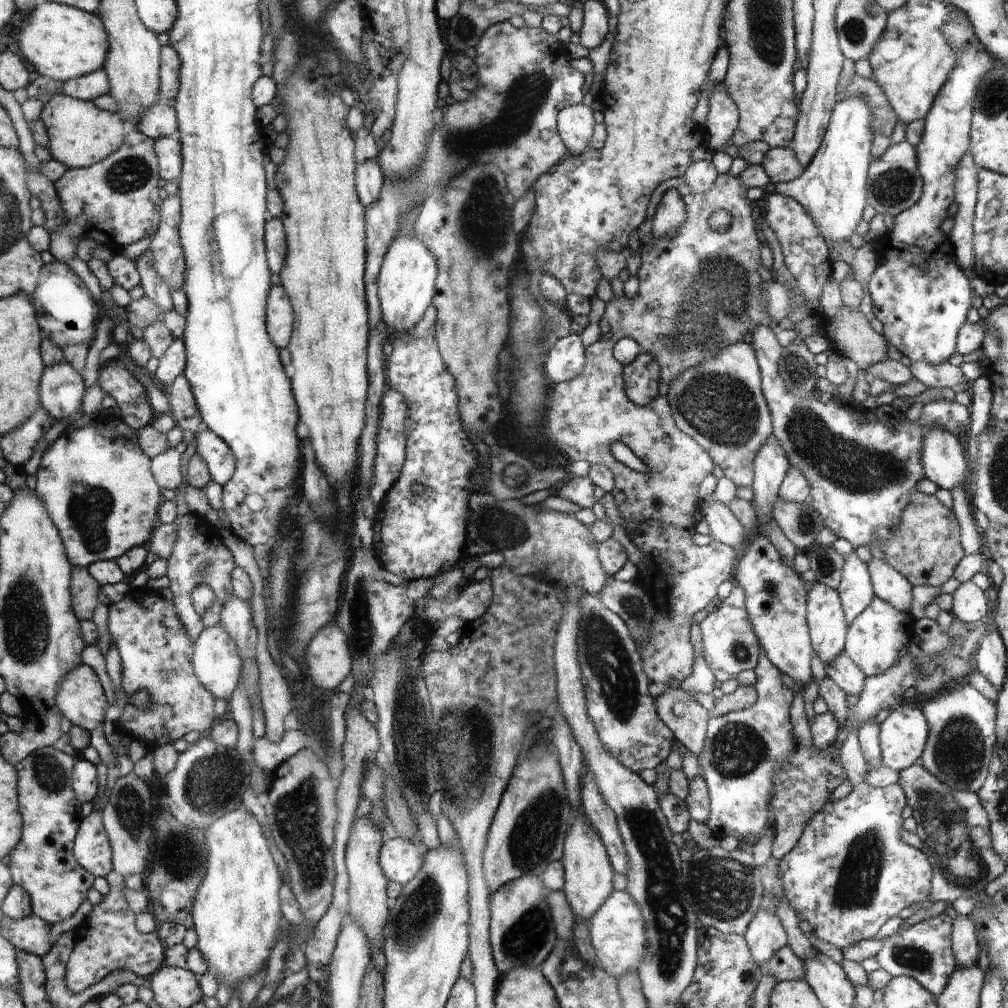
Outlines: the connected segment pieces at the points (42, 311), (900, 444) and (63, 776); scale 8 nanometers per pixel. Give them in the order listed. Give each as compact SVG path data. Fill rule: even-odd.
M53 261L45 264L32 303L42 333L45 336L48 335L59 349L64 350L65 346L71 344L90 342L94 328L96 328L96 304L94 301L81 277L68 264Z
M758 323L751 333L751 344L756 350L757 360L761 367L761 389L772 412L773 435L782 444L791 466L799 468L808 479L811 488L808 502L821 514L825 526L837 538L846 538L854 550L860 547L869 548L874 536L878 536L876 544L879 546L879 542L893 533L897 527L902 509L908 502L909 494L916 490L918 481L925 476L923 464L920 462L925 428L928 425L940 425L959 438L963 436L963 430L968 430L968 426L970 426L969 407L945 399L932 401L924 405L921 415L915 422L910 423L904 417L896 431L887 429L878 420L876 424L870 422L867 410L862 404L852 406L837 398L822 403L818 399L818 395L798 398L788 392L782 380L778 362L783 347L778 343L776 335L769 325L764 323Z
M42 747L15 766L23 829L20 842L11 855L12 865L9 868L14 882L21 884L28 892L33 914L50 924L61 923L74 916L78 912L78 906L85 902L86 892L92 888L92 880L94 880L94 875L76 862L73 853L73 842L82 820L82 802L71 785L73 783L72 764L74 760L63 751L60 752L54 747Z

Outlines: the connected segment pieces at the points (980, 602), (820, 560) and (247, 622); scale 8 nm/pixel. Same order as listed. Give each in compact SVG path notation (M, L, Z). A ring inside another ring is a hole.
M966 581L960 583L953 593L953 607L950 610L955 614L956 620L973 623L984 618L988 612L988 599L985 592L974 584Z
M815 544L804 553L809 558L810 569L816 574L816 582L837 590L841 583L845 557L832 545Z
M234 594L221 607L221 624L226 628L231 639L238 644L242 652L247 652L248 632L253 626L249 601L242 600Z

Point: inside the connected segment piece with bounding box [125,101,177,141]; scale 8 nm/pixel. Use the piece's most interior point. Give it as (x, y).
(160, 121)

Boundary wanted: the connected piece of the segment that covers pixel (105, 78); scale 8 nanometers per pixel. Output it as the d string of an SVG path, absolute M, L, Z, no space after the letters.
M104 67L97 68L93 73L68 79L61 88L62 94L85 101L93 101L103 94L108 94L110 90L109 75Z

